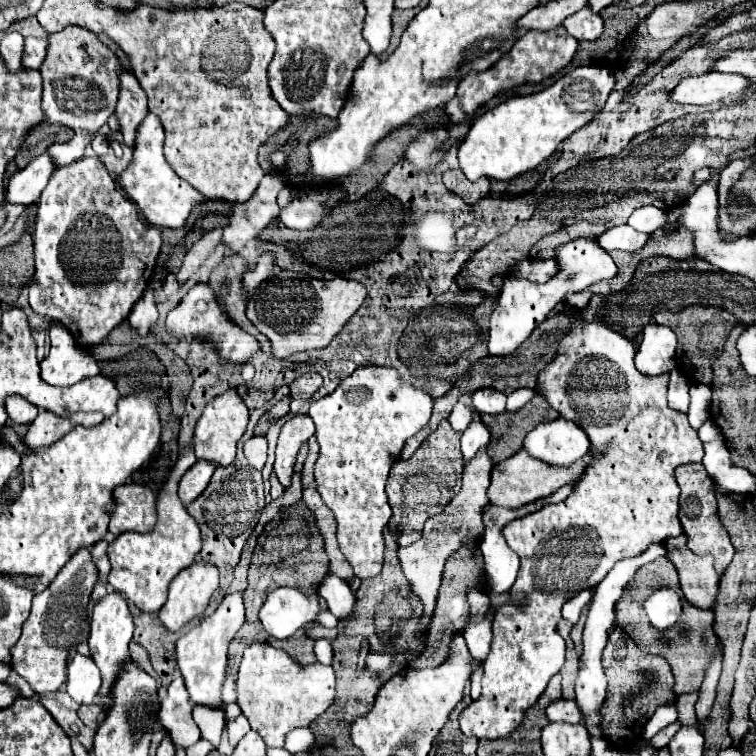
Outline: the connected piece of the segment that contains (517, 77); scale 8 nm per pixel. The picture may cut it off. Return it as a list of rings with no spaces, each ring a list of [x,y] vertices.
[[[563,27],[545,31],[545,33],[527,31],[523,37],[519,37],[515,41],[513,49],[509,53],[505,53],[493,67],[489,67],[487,71],[481,71],[481,73],[467,73],[459,81],[455,99],[449,101],[449,105],[445,105],[445,113],[453,119],[453,145],[457,145],[465,137],[465,133],[471,125],[471,115],[477,111],[477,107],[481,107],[483,103],[487,103],[489,99],[493,99],[497,93],[501,93],[505,89],[511,89],[515,85],[521,85],[527,81],[539,83],[539,81],[555,75],[565,65],[569,65],[575,51],[577,51],[577,41],[573,37],[569,37]]]

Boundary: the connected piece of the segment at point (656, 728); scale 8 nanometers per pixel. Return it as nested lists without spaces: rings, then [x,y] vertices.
[[[663,705],[659,707],[653,717],[647,721],[647,725],[643,727],[643,741],[649,741],[655,733],[659,733],[661,729],[665,729],[667,725],[675,723],[677,721],[677,711],[675,711],[675,705]]]

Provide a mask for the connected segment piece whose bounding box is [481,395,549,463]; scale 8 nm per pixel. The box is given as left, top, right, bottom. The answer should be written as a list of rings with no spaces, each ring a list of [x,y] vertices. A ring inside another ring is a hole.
[[[537,395],[525,407],[521,407],[515,413],[481,415],[483,423],[491,431],[491,445],[487,447],[487,453],[489,453],[491,461],[499,463],[499,461],[511,457],[513,453],[517,453],[517,449],[523,447],[523,439],[527,437],[527,433],[537,423],[547,421],[547,415],[549,415],[549,405],[543,403],[543,399],[537,397]],[[501,435],[503,435],[505,445],[499,449]]]

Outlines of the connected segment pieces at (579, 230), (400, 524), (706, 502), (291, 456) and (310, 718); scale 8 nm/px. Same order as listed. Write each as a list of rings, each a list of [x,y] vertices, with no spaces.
[[[579,223],[579,225],[565,227],[565,229],[569,229],[569,241],[571,241],[573,237],[599,237],[607,227],[593,225],[593,223]]]
[[[441,421],[439,427],[423,441],[423,445],[413,453],[407,461],[397,461],[391,467],[387,479],[387,497],[393,509],[393,517],[389,521],[389,529],[395,535],[401,547],[415,543],[421,537],[423,523],[435,515],[439,515],[445,505],[461,489],[461,473],[463,473],[463,455],[459,449],[461,433],[453,431],[447,421]]]
[[[687,463],[675,469],[677,483],[681,487],[679,497],[679,521],[683,525],[683,533],[687,535],[687,547],[697,557],[711,555],[715,559],[715,571],[723,575],[733,559],[733,545],[729,541],[729,535],[725,533],[719,517],[717,517],[717,499],[715,499],[715,485],[707,477],[701,463]]]
[[[295,415],[291,417],[277,439],[277,449],[275,449],[275,473],[281,481],[281,485],[291,483],[293,475],[293,465],[295,457],[299,453],[299,447],[315,433],[315,425],[309,415]]]
[[[253,643],[245,649],[239,679],[237,703],[267,747],[283,747],[289,731],[309,727],[335,699],[335,671],[323,663],[301,667],[289,653],[275,649],[269,643]]]

